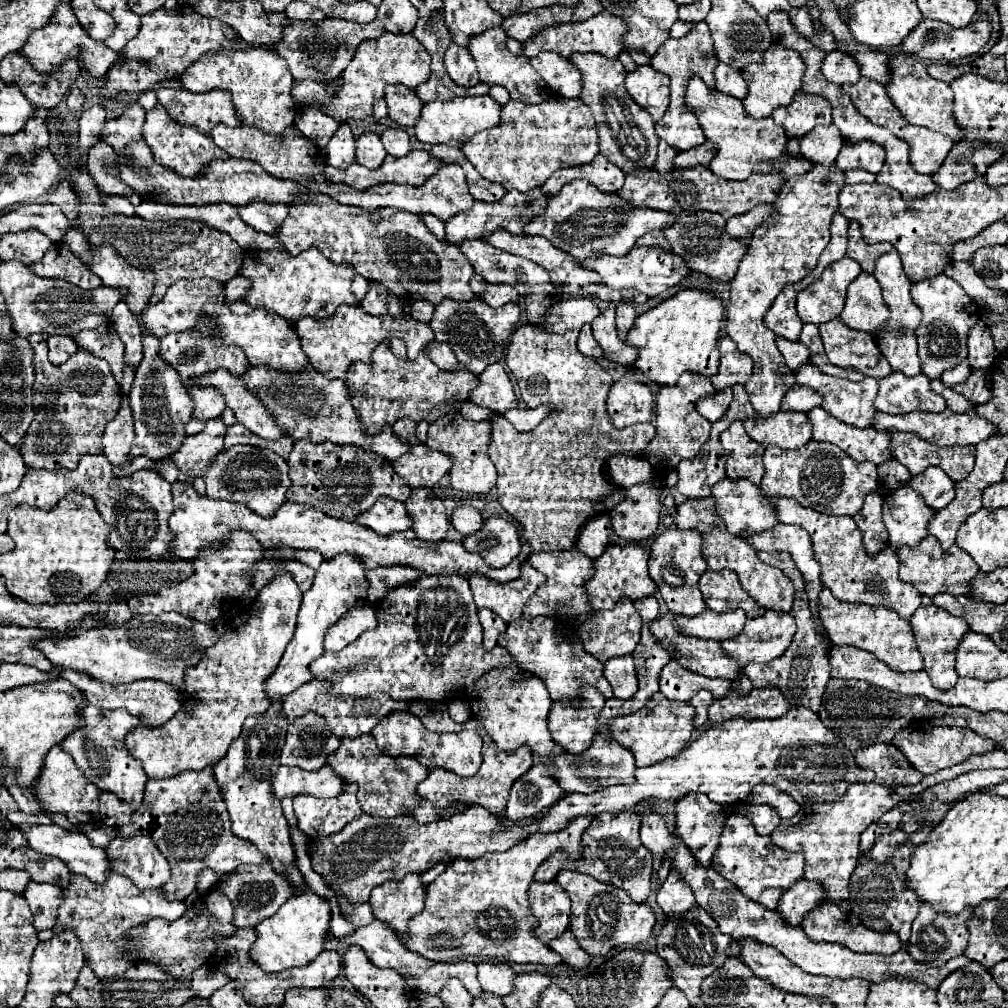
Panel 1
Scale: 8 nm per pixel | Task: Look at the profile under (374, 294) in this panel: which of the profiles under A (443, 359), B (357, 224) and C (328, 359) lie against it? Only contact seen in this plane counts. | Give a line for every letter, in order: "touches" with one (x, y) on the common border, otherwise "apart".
A: apart
B: touches (384, 287)
C: touches (371, 313)

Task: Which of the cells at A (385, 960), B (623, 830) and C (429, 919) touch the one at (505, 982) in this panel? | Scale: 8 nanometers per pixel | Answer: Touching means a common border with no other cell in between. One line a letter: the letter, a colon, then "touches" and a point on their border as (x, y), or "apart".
A: touches (477, 979)
B: apart
C: touches (492, 959)

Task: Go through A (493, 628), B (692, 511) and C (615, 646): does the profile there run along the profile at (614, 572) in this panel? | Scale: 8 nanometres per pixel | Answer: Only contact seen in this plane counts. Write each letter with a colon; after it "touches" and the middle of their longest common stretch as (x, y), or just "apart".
A: apart
B: apart
C: touches (615, 604)

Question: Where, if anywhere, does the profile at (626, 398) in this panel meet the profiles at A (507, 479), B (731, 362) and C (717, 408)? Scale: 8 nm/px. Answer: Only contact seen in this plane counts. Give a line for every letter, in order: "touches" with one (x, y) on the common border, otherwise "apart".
A: touches (611, 420)
B: apart
C: apart

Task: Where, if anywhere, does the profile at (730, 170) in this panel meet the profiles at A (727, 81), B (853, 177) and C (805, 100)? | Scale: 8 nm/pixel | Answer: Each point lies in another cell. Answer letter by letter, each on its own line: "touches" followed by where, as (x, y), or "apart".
A: touches (727, 95)
B: apart
C: touches (780, 125)

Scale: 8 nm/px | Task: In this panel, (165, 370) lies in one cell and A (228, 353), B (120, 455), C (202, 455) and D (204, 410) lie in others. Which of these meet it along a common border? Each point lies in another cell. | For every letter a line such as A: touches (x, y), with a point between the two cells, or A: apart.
A: touches (167, 361)
B: touches (132, 427)
C: touches (182, 444)
D: touches (192, 400)

